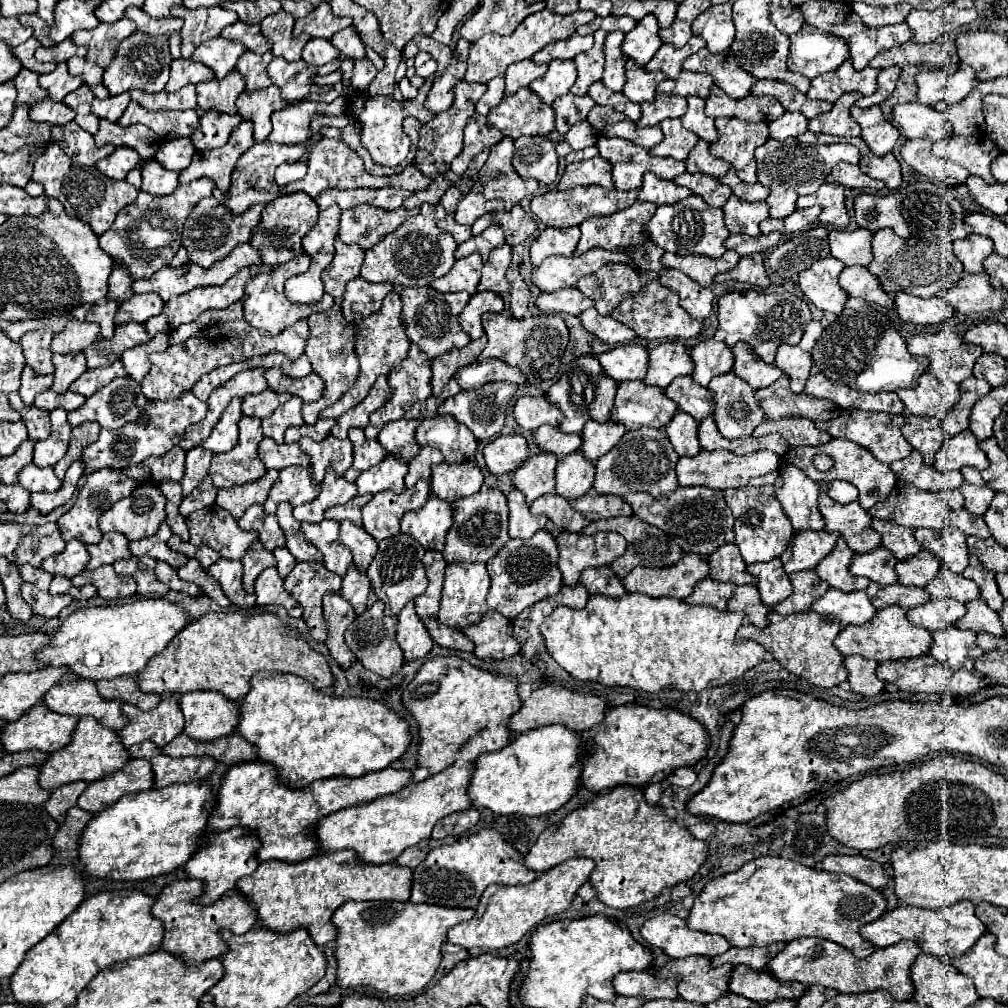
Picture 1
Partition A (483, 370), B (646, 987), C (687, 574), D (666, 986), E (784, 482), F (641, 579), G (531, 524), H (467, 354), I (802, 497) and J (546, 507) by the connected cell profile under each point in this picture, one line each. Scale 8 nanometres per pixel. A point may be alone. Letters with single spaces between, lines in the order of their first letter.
A
B D
C F
E I
G
H
J

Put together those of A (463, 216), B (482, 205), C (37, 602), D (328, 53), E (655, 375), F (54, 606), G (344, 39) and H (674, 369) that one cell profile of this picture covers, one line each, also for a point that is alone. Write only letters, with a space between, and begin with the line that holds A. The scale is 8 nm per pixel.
A B
C F
D
E H
G

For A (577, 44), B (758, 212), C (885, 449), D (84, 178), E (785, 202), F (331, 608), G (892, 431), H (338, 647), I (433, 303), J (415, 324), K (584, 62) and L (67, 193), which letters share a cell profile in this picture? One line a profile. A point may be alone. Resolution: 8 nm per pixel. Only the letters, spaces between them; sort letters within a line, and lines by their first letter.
A
B
C G
D L
E
F H
I J
K

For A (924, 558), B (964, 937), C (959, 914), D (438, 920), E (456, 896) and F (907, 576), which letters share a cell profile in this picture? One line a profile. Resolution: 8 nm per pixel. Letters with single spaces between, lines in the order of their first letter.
A F
B C
D
E

